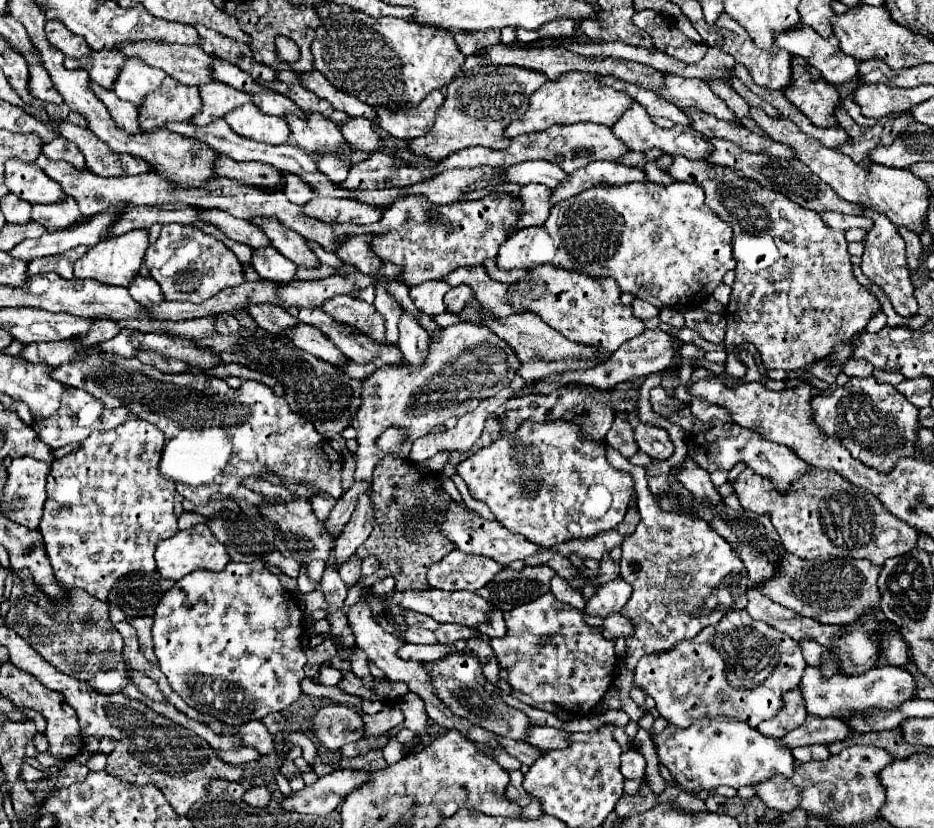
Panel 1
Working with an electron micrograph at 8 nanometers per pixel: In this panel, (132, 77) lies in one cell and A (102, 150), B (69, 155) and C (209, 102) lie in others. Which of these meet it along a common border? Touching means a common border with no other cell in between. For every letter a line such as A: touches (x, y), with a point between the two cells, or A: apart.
A: apart
B: apart
C: apart

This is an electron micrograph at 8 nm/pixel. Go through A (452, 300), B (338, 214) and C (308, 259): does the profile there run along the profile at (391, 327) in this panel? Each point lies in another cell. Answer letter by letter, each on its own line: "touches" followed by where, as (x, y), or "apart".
A: apart
B: apart
C: apart

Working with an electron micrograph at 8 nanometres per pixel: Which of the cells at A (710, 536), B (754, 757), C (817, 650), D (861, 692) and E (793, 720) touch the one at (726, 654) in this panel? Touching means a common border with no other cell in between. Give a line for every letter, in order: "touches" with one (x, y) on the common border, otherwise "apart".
A: touches (686, 639)
B: touches (713, 718)
C: touches (802, 654)
D: touches (801, 676)
E: touches (780, 707)

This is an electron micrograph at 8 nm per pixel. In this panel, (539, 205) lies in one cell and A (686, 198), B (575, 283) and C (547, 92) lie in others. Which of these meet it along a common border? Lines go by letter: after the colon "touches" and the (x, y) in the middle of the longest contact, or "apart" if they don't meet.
A: touches (539, 224)
B: apart
C: apart

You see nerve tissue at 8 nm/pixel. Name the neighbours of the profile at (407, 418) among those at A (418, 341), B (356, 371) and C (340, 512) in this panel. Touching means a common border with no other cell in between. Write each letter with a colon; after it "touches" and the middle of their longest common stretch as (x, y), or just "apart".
A: touches (426, 358)
B: touches (370, 375)
C: touches (364, 479)

